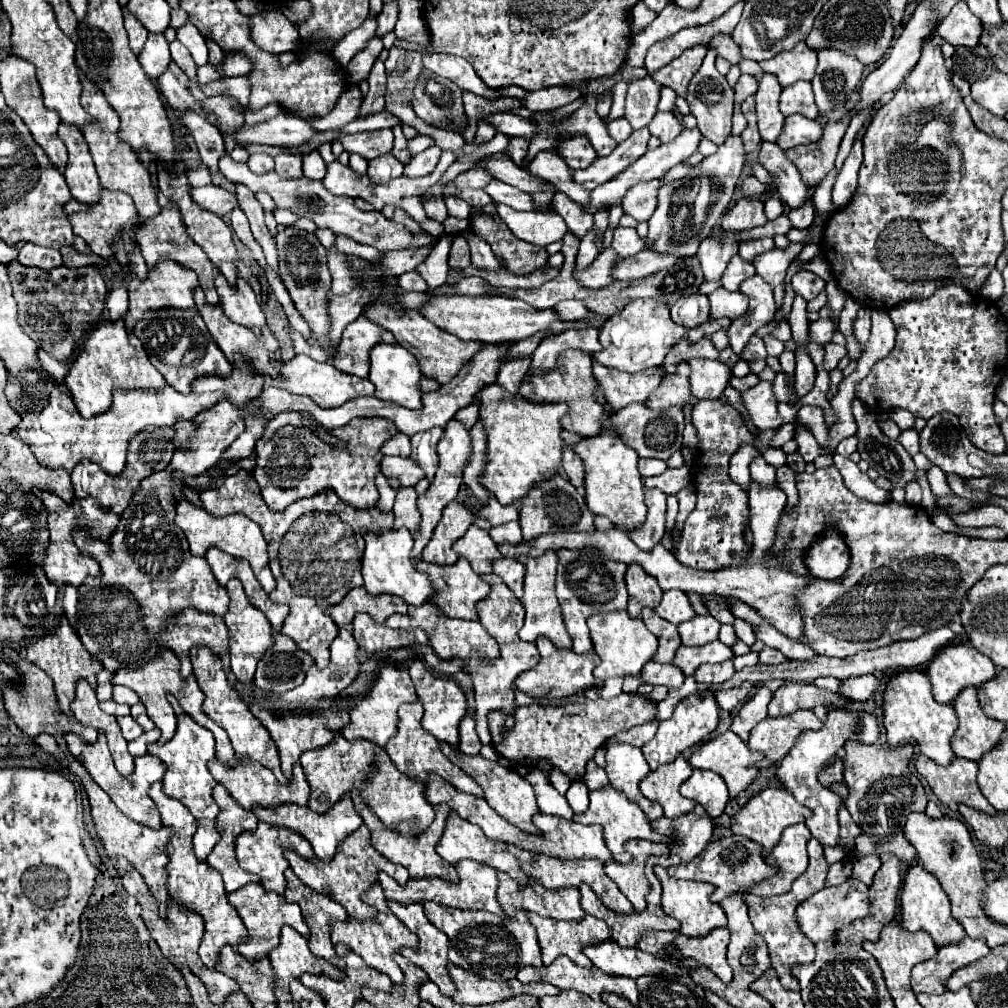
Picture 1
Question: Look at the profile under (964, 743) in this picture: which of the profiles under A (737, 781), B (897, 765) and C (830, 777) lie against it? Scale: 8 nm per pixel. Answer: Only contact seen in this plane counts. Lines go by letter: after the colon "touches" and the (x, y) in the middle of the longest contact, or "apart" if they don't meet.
A: apart
B: apart
C: apart

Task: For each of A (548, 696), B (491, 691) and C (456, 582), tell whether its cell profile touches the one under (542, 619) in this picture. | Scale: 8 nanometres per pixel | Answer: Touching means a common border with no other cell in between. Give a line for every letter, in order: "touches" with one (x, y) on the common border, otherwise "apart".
A: touches (553, 644)
B: touches (523, 624)
C: apart

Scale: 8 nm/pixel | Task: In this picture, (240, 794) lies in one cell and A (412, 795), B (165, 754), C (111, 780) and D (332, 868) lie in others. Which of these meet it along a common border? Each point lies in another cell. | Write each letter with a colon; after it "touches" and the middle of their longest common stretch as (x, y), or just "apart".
A: touches (306, 780)
B: touches (210, 772)
C: apart
D: apart

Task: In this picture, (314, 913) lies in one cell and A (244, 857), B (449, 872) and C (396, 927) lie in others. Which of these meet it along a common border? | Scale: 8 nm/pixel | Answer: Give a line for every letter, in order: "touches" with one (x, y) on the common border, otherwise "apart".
A: touches (285, 880)
B: apart
C: touches (331, 929)

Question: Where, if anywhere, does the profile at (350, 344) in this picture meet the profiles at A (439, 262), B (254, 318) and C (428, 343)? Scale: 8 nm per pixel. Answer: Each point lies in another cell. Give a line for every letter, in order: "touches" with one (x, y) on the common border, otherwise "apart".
A: apart
B: apart
C: touches (382, 326)

